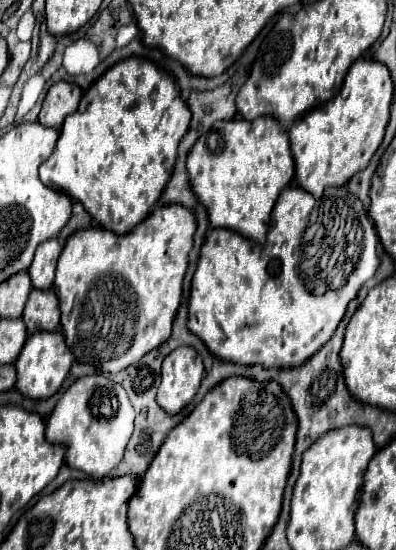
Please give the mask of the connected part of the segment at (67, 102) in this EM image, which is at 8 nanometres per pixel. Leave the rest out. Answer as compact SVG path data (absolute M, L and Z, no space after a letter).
M67 81L53 83L43 101L43 109L39 113L39 123L45 127L59 129L63 125L67 113L71 113L79 105L81 95L83 95L83 91L75 83L67 83Z

